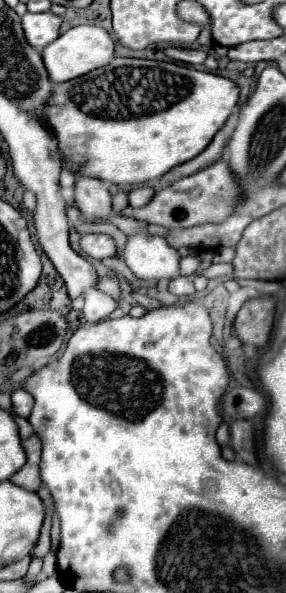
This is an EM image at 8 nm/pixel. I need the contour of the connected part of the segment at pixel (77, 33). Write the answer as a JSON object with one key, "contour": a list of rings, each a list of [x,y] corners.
{"contour":[[[74,26],[68,32],[64,32],[58,40],[48,44],[44,48],[44,52],[42,52],[42,60],[44,60],[46,68],[48,68],[50,80],[54,84],[62,84],[62,82],[68,82],[72,78],[84,76],[90,70],[102,68],[102,66],[110,64],[112,56],[114,56],[114,40],[100,26]]]}

